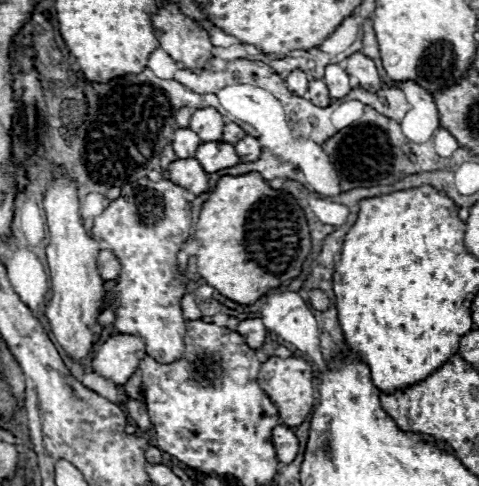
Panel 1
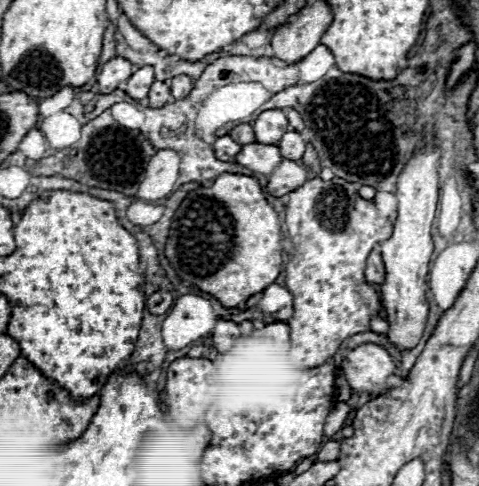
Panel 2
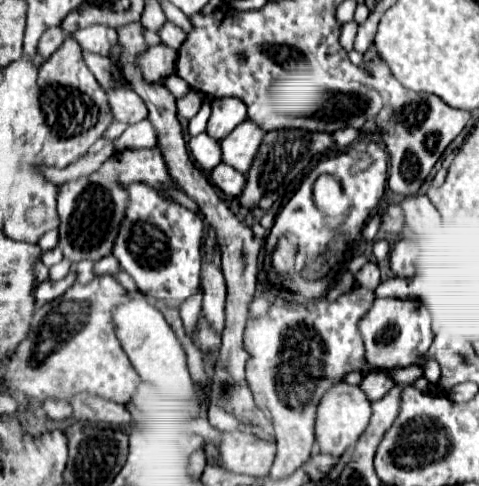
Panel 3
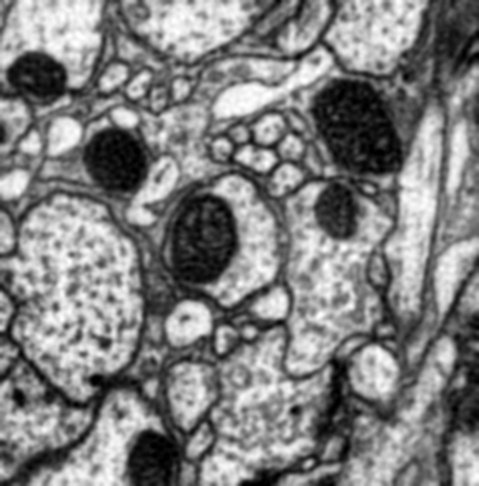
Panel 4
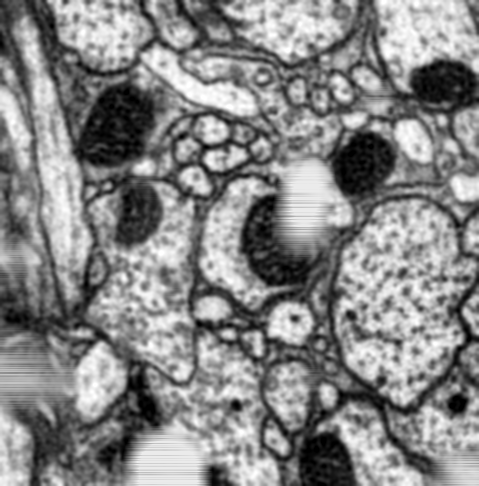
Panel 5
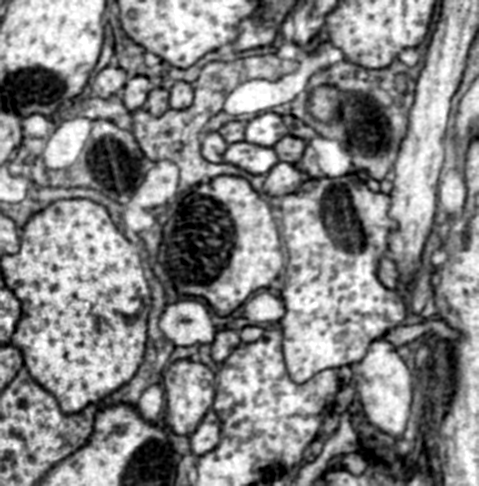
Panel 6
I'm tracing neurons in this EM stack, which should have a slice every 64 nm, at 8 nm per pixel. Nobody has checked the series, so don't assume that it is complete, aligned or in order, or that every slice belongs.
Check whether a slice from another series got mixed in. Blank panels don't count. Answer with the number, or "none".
3

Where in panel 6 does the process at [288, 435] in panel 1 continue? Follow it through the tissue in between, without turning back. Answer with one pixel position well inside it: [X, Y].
[206, 439]

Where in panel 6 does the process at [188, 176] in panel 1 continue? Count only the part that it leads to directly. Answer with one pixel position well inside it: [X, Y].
[283, 180]

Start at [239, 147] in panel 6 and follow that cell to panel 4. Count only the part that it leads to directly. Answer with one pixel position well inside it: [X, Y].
[261, 160]

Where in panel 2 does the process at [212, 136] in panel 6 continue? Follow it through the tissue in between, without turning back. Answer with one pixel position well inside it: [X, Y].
[226, 150]

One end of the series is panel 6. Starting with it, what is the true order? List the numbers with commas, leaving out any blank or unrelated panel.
6, 5, 4, 2, 1

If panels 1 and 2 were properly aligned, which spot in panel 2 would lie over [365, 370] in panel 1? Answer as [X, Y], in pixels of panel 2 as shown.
[113, 370]

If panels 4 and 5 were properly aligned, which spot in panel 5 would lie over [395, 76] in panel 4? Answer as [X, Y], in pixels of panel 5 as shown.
[83, 76]

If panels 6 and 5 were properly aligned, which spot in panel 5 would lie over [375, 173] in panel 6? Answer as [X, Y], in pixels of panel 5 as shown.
[103, 173]

